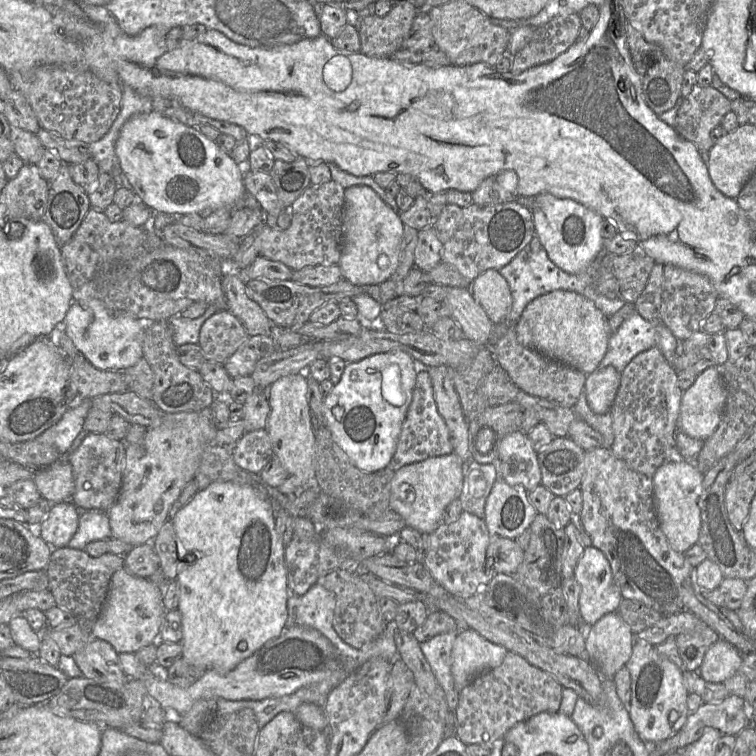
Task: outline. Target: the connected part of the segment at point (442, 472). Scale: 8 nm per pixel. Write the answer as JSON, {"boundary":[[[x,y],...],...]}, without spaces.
{"boundary":[[[457,454],[430,457],[423,461],[405,465],[395,471],[391,482],[389,509],[402,516],[406,526],[418,530],[420,533],[433,533],[441,524],[443,511],[454,499],[459,498],[463,488],[464,462]]]}

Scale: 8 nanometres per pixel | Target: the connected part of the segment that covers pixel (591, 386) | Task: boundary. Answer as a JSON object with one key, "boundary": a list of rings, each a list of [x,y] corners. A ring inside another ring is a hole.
{"boundary":[[[613,366],[596,369],[587,375],[585,383],[586,400],[595,414],[606,414],[611,411],[620,386],[621,373]]]}

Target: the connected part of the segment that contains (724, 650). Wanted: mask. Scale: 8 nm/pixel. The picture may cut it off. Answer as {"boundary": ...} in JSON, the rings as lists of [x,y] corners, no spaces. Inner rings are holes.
{"boundary":[[[719,639],[706,651],[698,674],[710,683],[723,683],[738,672],[743,655],[728,641]]]}

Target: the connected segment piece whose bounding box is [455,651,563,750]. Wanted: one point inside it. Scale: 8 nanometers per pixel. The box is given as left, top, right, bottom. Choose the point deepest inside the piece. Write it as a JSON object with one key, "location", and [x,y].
{"location":[494,701]}

